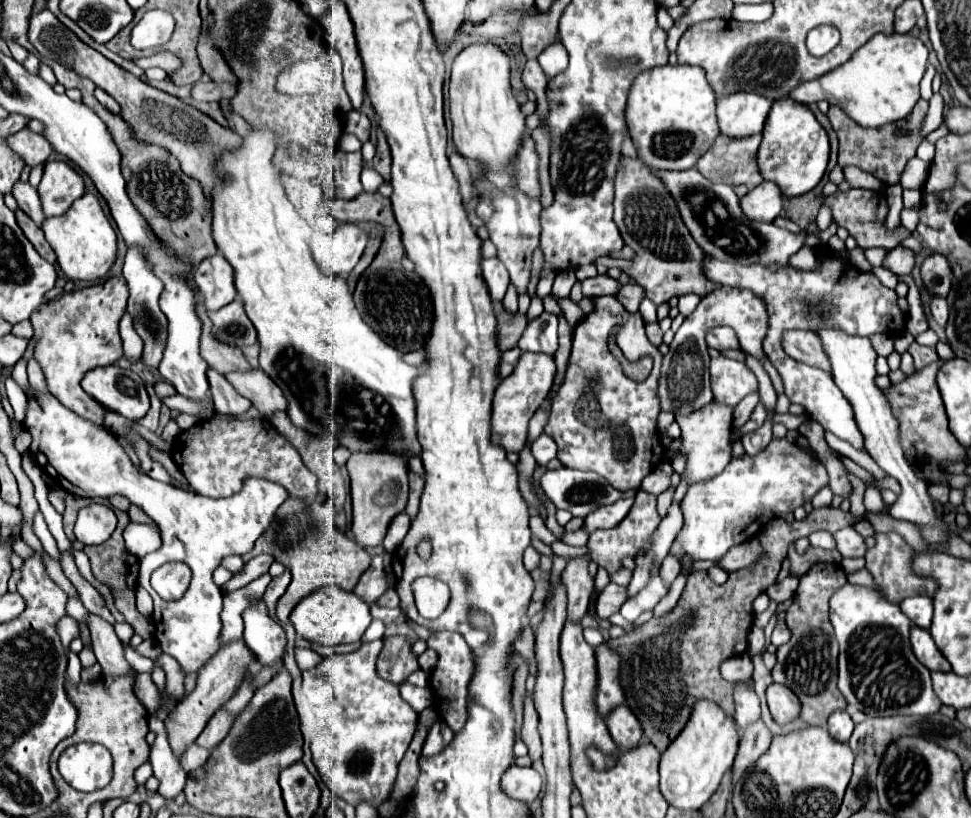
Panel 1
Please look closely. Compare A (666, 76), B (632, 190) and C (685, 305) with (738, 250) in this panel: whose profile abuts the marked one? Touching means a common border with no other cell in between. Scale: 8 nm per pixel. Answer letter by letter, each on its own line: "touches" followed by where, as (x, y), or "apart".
A: touches (675, 170)
B: touches (679, 212)
C: apart

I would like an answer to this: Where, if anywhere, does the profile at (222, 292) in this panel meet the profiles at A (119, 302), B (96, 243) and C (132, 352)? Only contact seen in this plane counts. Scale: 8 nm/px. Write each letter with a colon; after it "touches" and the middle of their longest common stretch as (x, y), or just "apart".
A: apart
B: apart
C: apart

